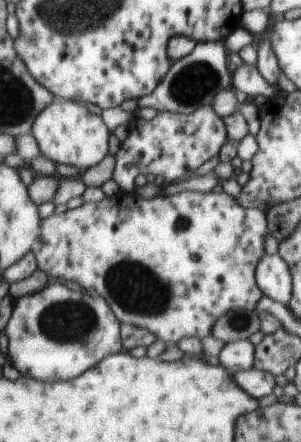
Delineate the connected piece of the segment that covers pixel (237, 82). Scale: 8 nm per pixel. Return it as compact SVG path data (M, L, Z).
M246 64L239 65L233 75L231 75L231 89L245 93L248 99L259 98L262 96L267 99L276 96L277 88L270 84L260 74L255 66Z

